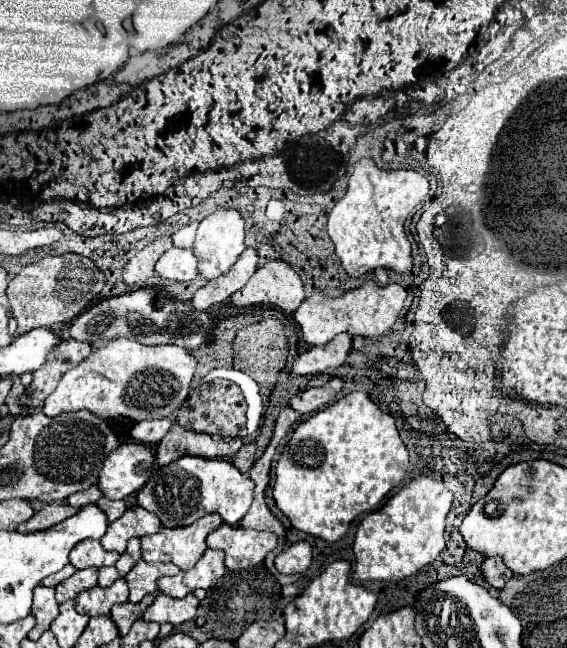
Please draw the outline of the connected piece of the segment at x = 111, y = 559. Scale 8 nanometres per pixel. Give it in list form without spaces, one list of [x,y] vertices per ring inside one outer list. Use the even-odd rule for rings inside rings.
[[[88,539],[88,541],[82,541],[80,545],[74,547],[74,551],[70,553],[70,563],[78,569],[104,567],[104,565],[114,565],[118,561],[118,557],[120,557],[120,553],[106,551],[100,545],[100,541]]]

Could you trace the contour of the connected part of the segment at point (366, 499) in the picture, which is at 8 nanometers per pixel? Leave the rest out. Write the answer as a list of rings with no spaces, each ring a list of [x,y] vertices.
[[[352,391],[352,393],[344,395],[342,399],[338,399],[336,403],[332,403],[330,407],[314,413],[312,417],[308,417],[306,421],[302,421],[302,423],[298,425],[298,429],[294,431],[292,439],[288,441],[288,445],[286,445],[286,449],[284,449],[284,453],[280,455],[278,465],[276,465],[274,499],[276,499],[278,509],[292,521],[292,527],[296,527],[298,531],[304,531],[304,533],[308,533],[308,535],[314,535],[314,537],[320,537],[320,539],[332,543],[332,541],[338,541],[338,539],[342,539],[342,537],[346,535],[350,523],[352,523],[360,513],[368,513],[368,511],[378,509],[378,505],[382,503],[382,499],[384,499],[392,489],[396,489],[396,487],[402,483],[402,479],[404,479],[404,475],[406,475],[406,469],[408,469],[408,451],[406,451],[406,447],[404,447],[404,443],[402,443],[402,439],[400,439],[400,435],[398,435],[398,429],[396,429],[396,425],[394,425],[394,417],[388,415],[388,413],[384,413],[384,411],[380,411],[380,407],[374,405],[374,403],[368,399],[366,391]]]

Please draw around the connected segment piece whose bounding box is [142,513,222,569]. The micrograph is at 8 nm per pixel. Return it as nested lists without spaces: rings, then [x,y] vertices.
[[[210,513],[188,527],[162,527],[154,535],[142,537],[142,559],[148,563],[174,563],[192,569],[206,551],[206,537],[222,525],[220,515]]]

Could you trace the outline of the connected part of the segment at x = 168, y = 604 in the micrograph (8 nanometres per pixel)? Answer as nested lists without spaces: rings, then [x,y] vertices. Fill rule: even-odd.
[[[160,593],[154,603],[146,609],[144,613],[144,621],[154,621],[154,623],[172,623],[172,625],[180,625],[188,619],[192,619],[196,615],[198,609],[198,599],[194,593],[182,597],[182,599],[172,599],[170,595]]]

